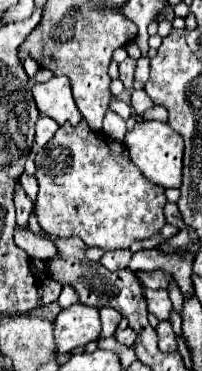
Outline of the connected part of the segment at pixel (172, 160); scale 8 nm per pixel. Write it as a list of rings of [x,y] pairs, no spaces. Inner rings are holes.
[[[142,122],[136,124],[132,132],[126,134],[124,144],[130,152],[132,162],[140,168],[144,178],[150,182],[162,186],[162,188],[180,188],[182,184],[182,154],[184,154],[184,142],[178,132],[174,132],[166,122]]]

